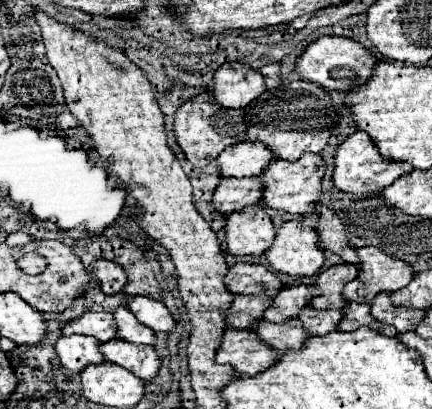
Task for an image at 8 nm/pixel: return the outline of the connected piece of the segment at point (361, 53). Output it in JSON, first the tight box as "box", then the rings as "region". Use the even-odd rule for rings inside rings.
{"box":[294,36,376,92],"region":[[[320,36],[318,40],[310,42],[306,46],[306,50],[296,58],[294,72],[298,74],[298,78],[314,82],[314,84],[322,86],[324,90],[348,92],[354,86],[362,84],[362,82],[354,82],[354,78],[372,74],[374,64],[376,64],[376,58],[362,44],[342,38],[342,36]]]}

